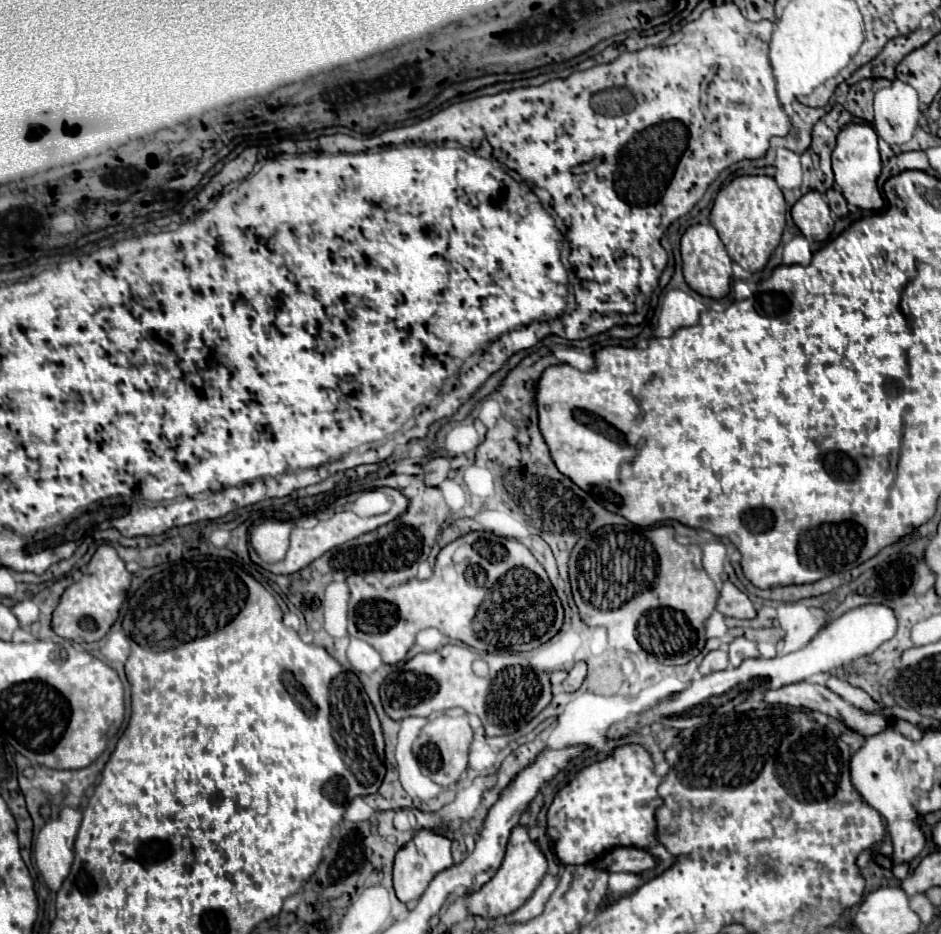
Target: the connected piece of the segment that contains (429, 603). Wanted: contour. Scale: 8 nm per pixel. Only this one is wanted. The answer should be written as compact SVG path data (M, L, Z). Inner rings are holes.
M470 532L444 546L436 558L434 574L428 580L412 578L396 588L378 590L360 576L348 576L348 634L374 646L386 664L398 664L406 658L414 638L424 628L438 628L452 640L460 640L480 652L520 652L534 650L548 642L562 626L562 604L546 576L546 570L518 540L494 536L490 532Z

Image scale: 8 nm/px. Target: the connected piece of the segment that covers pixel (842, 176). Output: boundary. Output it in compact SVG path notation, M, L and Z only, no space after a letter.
M850 122L840 130L836 138L836 148L832 152L832 170L836 176L836 184L842 190L848 204L854 204L862 210L880 210L884 206L884 200L876 186L876 178L882 170L878 154L878 136L870 124Z

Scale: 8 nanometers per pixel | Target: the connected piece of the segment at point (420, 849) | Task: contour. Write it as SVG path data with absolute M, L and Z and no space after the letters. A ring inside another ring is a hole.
M422 828L414 834L414 838L410 842L404 844L404 848L398 850L396 860L394 860L394 890L396 896L402 902L412 902L416 898L420 898L424 894L424 890L428 888L430 880L444 868L452 866L452 840L444 834L436 834L434 830Z

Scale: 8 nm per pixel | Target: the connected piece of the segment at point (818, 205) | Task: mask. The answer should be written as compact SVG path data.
M806 192L792 206L792 220L810 242L826 240L834 228L830 208L820 192Z

